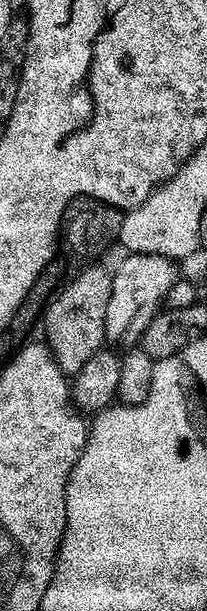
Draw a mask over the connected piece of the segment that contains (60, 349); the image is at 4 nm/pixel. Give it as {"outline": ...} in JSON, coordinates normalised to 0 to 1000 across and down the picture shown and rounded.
{"outline":[[[444,430],[430,440],[406,440],[367,455],[333,458],[232,494],[203,514],[213,532],[208,556],[251,576],[295,607],[319,614],[357,614],[507,563],[502,524],[512,522],[512,496],[531,496],[531,470],[541,447],[493,435]]]}

